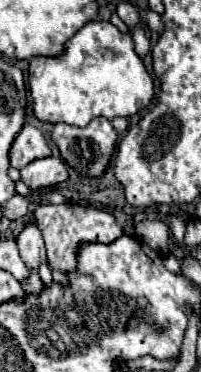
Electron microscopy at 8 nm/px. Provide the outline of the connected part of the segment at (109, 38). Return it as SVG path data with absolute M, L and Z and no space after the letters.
M110 21L86 23L70 41L62 55L32 57L28 69L34 115L46 123L68 123L86 127L94 117L134 117L154 99L154 79L144 59L134 51L130 33L120 33Z

